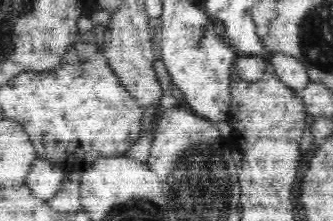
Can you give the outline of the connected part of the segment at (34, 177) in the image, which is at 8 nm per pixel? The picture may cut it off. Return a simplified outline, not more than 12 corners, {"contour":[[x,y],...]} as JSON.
{"contour":[[36,159],[25,183],[47,202],[66,175],[59,165]]}

